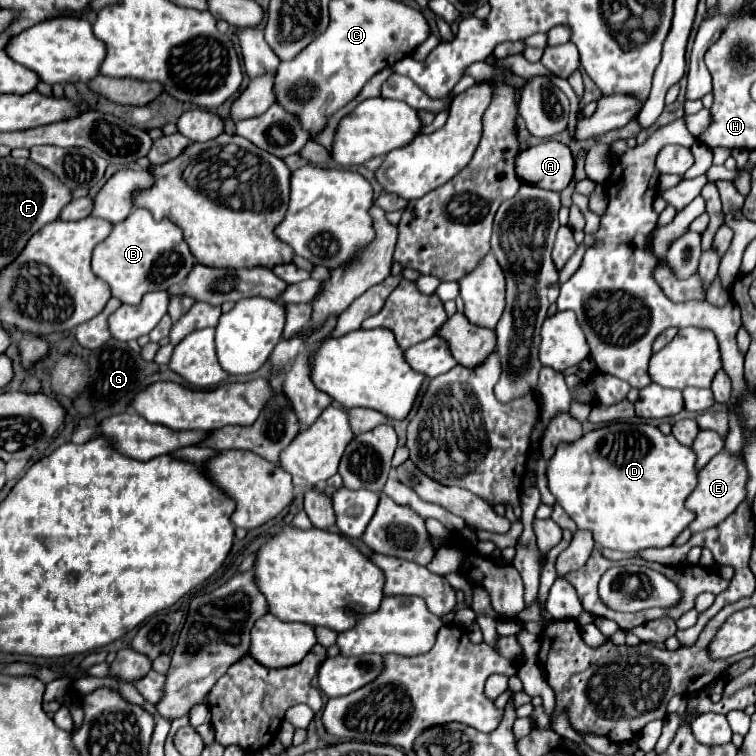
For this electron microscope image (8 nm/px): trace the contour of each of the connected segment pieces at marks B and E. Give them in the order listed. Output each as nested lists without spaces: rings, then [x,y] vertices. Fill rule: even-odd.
[[[134,208],[126,220],[114,224],[108,238],[92,254],[92,272],[108,282],[112,296],[122,304],[138,304],[146,292],[166,290],[176,282],[184,282],[194,264],[196,258],[188,250],[180,228],[168,218],[154,220],[144,208]]]
[[[722,450],[720,454],[716,454],[700,472],[698,472],[698,484],[692,490],[692,494],[686,498],[686,508],[692,510],[696,514],[696,520],[688,526],[692,534],[708,530],[716,524],[720,524],[722,520],[726,520],[736,508],[738,504],[744,500],[744,486],[748,480],[748,470],[746,470],[746,462],[740,458],[732,458],[726,450]]]

